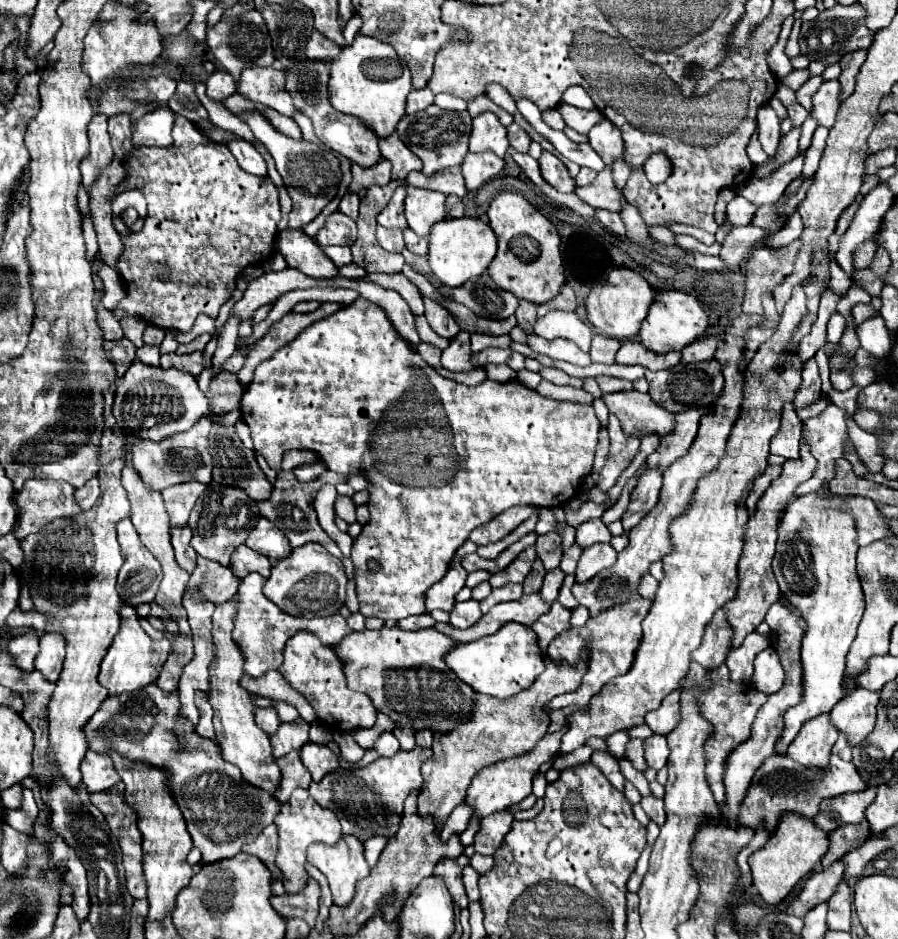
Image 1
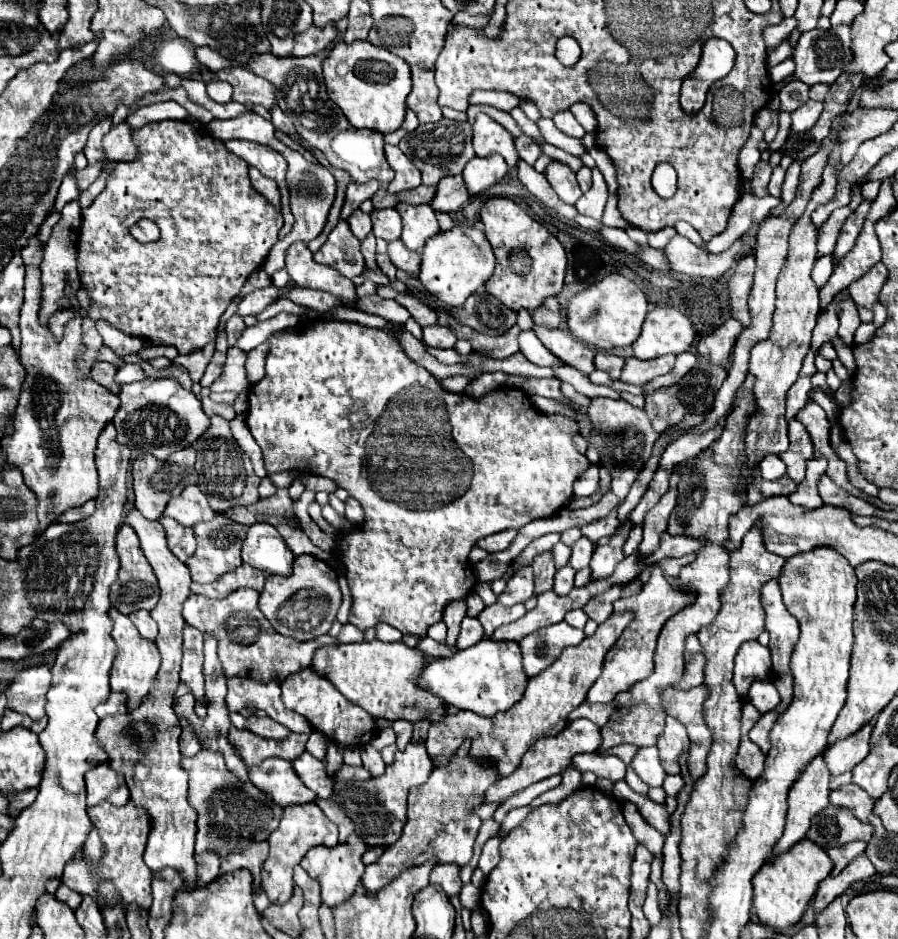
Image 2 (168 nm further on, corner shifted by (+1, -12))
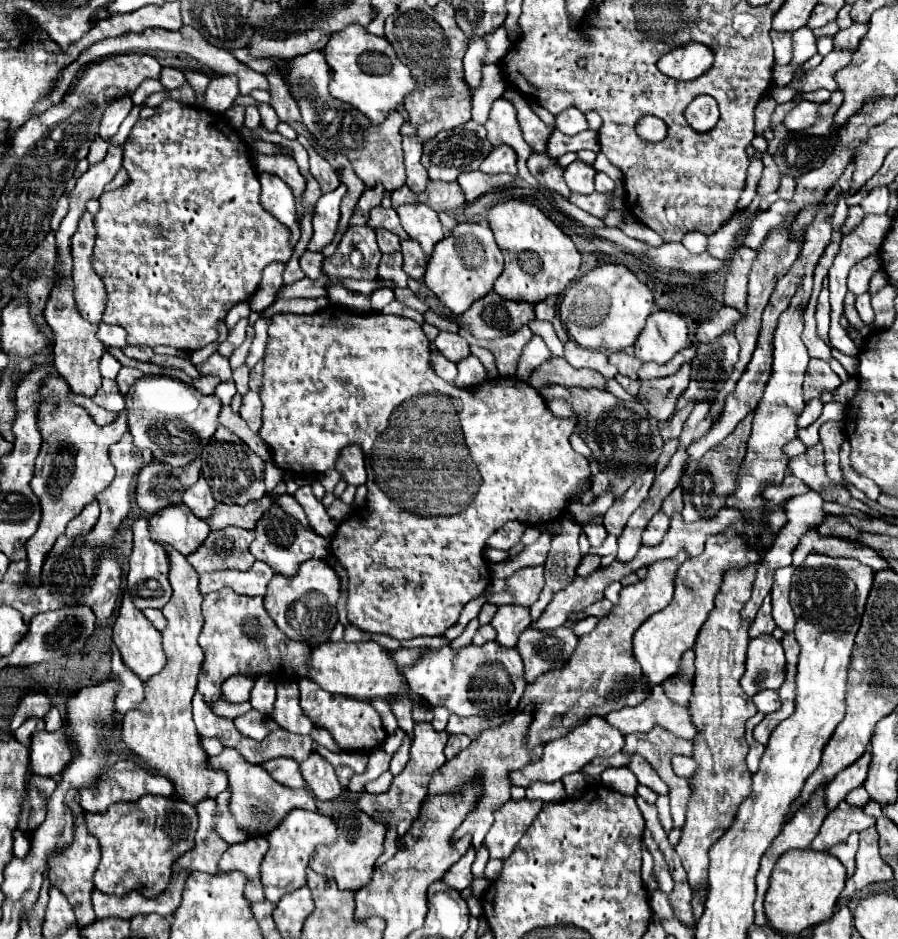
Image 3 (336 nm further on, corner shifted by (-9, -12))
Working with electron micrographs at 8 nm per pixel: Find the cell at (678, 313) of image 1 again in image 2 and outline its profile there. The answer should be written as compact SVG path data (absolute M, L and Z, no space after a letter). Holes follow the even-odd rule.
M654 307L648 311L640 337L634 341L634 357L656 359L668 353L684 353L694 343L694 329L686 315L674 307Z

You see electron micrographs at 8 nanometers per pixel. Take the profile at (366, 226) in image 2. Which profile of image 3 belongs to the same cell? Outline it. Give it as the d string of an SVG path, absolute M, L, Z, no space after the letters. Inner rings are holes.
M376 229L376 239L378 239L378 247L382 253L394 253L398 251L398 245L400 245L400 239L386 231L386 229Z

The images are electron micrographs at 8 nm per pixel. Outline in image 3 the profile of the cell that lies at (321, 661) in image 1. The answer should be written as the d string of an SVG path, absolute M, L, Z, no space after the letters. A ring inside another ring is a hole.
M304 677L298 681L300 685L300 707L312 719L316 727L328 729L342 751L370 751L384 743L386 731L382 727L378 711L370 703L360 703L346 695L332 695L320 689L312 679Z

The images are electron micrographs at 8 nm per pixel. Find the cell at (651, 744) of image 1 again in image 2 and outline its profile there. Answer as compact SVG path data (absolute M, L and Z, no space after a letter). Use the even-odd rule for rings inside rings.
M642 747L636 751L632 757L630 767L636 771L636 775L648 785L648 787L660 787L666 771L658 759L658 749L656 747Z

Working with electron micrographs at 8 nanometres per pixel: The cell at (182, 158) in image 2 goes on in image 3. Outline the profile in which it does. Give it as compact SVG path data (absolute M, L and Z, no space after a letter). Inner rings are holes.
M166 99L158 105L156 115L152 119L140 119L126 143L124 143L124 169L128 171L128 183L102 193L100 195L100 211L94 217L94 227L96 227L96 245L94 245L94 255L92 255L92 269L96 275L104 281L106 287L106 309L102 315L104 323L120 325L128 333L128 345L170 345L180 351L196 351L206 347L208 343L218 339L218 323L226 317L226 313L240 301L246 301L260 285L262 281L262 271L268 263L272 261L282 261L286 263L292 257L292 245L290 245L290 229L282 225L276 217L272 217L262 205L260 205L260 183L258 183L258 173L252 165L248 145L240 139L236 131L230 129L228 121L224 121L224 115L208 113L206 109L196 109L196 107L186 107L180 101Z

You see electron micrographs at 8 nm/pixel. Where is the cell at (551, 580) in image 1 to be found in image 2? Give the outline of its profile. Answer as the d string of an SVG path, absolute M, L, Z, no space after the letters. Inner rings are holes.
M570 565L558 569L558 573L556 573L556 577L554 577L554 591L556 591L558 595L570 593L572 587L574 587L574 575L576 575L576 571L574 571L574 567L570 567Z

